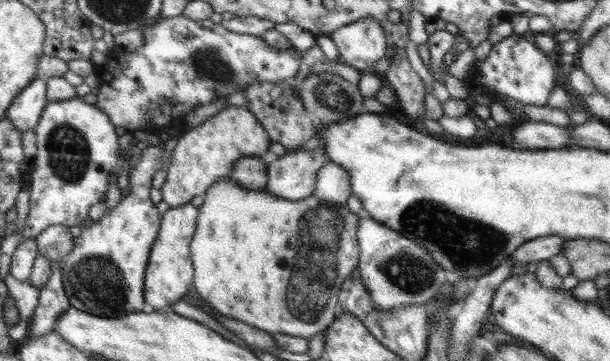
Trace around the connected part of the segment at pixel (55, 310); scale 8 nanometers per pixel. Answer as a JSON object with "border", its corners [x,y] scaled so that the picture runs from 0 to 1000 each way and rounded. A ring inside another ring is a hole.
{"border":[[[100,723],[89,729],[84,765],[72,801],[66,803],[48,934],[66,934],[87,917],[93,878],[116,845],[103,798]]]}

